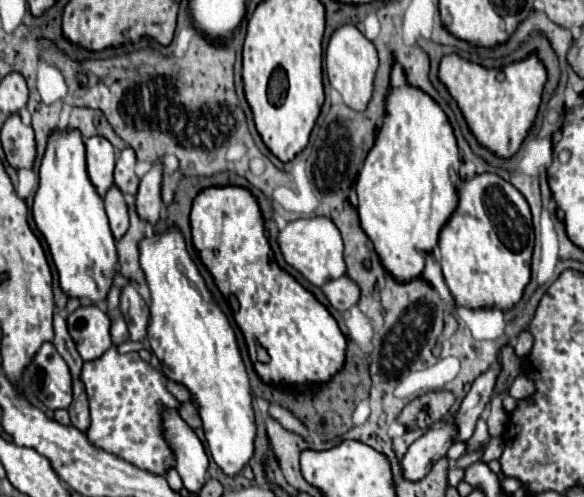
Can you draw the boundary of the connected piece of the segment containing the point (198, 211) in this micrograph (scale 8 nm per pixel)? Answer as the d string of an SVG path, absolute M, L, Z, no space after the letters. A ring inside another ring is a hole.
M211 186L211 188L201 190L197 194L197 198L193 200L191 232L193 232L193 244L195 244L203 264L213 274L217 288L223 292L223 296L235 294L239 298L239 312L235 314L235 322L247 340L247 348L249 348L253 366L265 382L303 388L309 382L327 382L333 374L337 374L343 368L345 342L347 342L343 332L339 330L339 326L337 326L335 318L329 314L329 310L307 288L303 288L291 274L287 274L275 262L275 254L273 254L269 240L265 236L259 204L247 188L243 188L243 186ZM257 344L261 344L267 350L267 354L271 358L267 364L257 360L257 354L255 354Z

